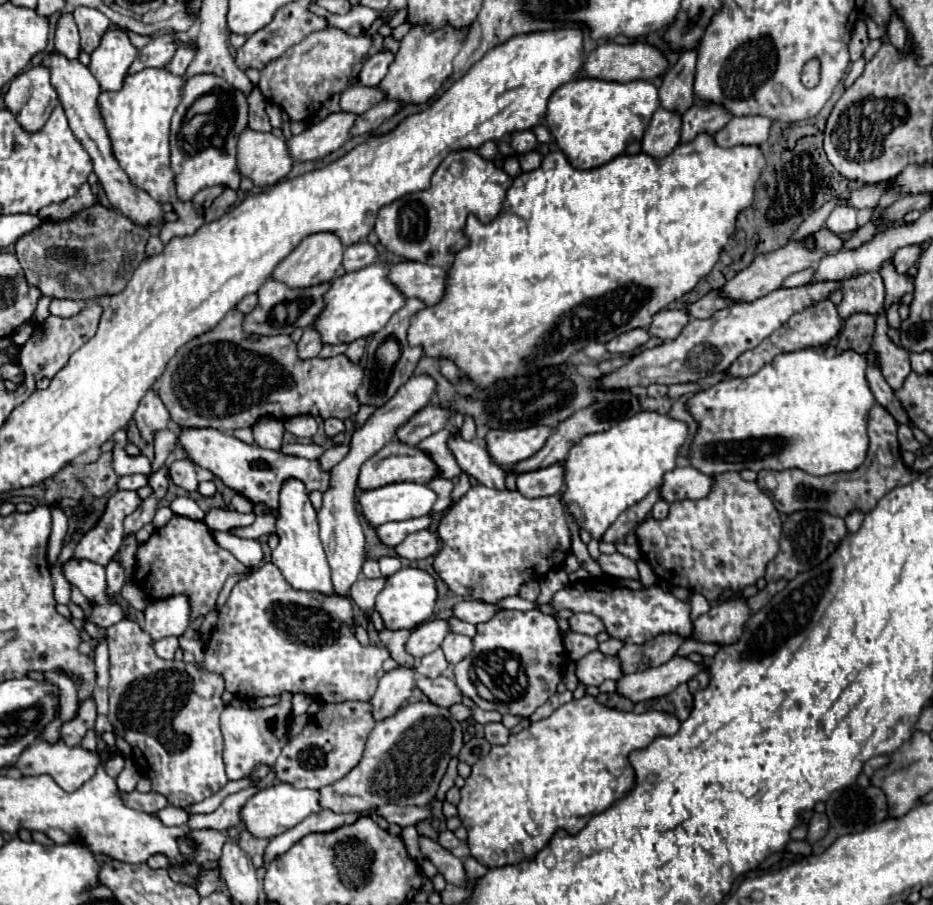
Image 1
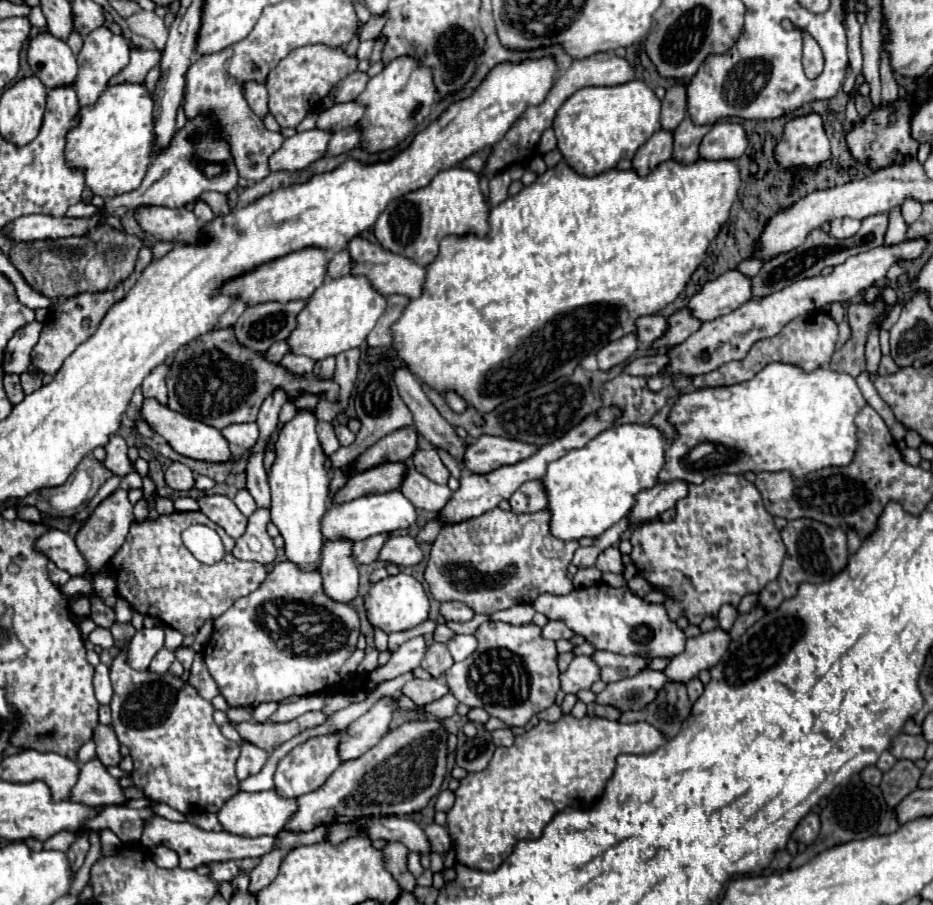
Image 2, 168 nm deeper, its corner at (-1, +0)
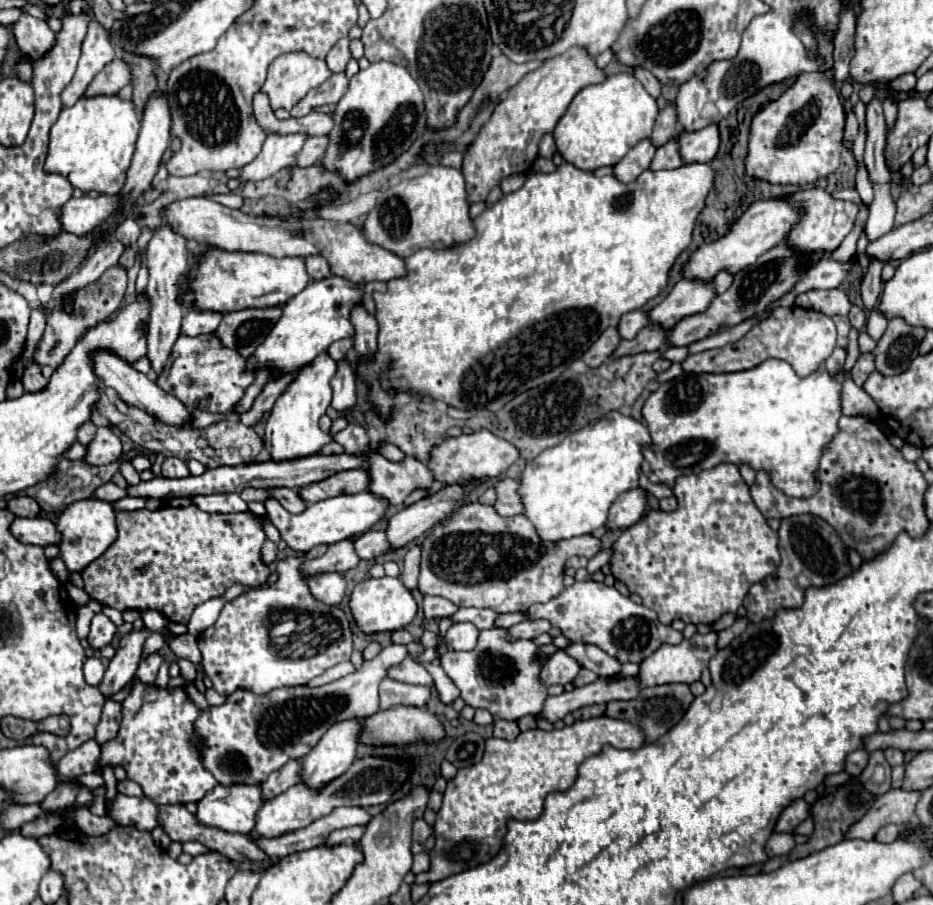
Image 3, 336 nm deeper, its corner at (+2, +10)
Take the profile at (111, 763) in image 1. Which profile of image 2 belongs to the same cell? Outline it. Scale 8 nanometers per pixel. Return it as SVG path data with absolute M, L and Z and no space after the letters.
M98 724L94 728L94 736L92 736L94 744L96 744L96 756L98 760L110 768L110 766L118 766L122 756L120 756L120 744L116 740L116 734L112 730L112 726L102 726Z

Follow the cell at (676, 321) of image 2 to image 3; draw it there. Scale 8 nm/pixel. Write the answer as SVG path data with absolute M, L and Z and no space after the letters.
M651 324L651 326L645 326L645 330L641 330L641 334L637 334L633 340L621 340L621 346L617 346L617 350L613 352L613 358L661 350L665 348L665 344L667 344L667 332L657 324Z

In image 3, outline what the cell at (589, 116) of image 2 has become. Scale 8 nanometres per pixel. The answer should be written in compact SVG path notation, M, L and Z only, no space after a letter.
M619 72L607 76L601 84L583 88L557 122L553 138L565 162L591 172L601 166L615 166L637 142L649 138L657 114L657 102L641 82L633 74Z

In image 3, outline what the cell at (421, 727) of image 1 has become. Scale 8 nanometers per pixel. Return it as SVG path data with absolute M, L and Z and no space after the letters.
M365 756L355 760L353 766L343 776L329 782L319 792L313 792L303 784L293 786L287 792L279 794L277 798L265 802L265 806L261 806L261 810L257 812L257 830L251 830L249 838L277 838L277 834L287 834L289 830L299 830L301 826L309 826L309 822L315 822L317 818L323 818L325 814L341 806L387 804L391 794L397 788L401 788L401 784L407 780L407 770L409 770L407 762Z

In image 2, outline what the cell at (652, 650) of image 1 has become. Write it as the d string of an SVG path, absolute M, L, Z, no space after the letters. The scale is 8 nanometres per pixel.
M596 652L592 656L592 660L600 666L602 680L606 684L622 680L622 678L636 676L638 672L642 672L650 664L650 658L620 656L620 654L614 654L614 652Z

